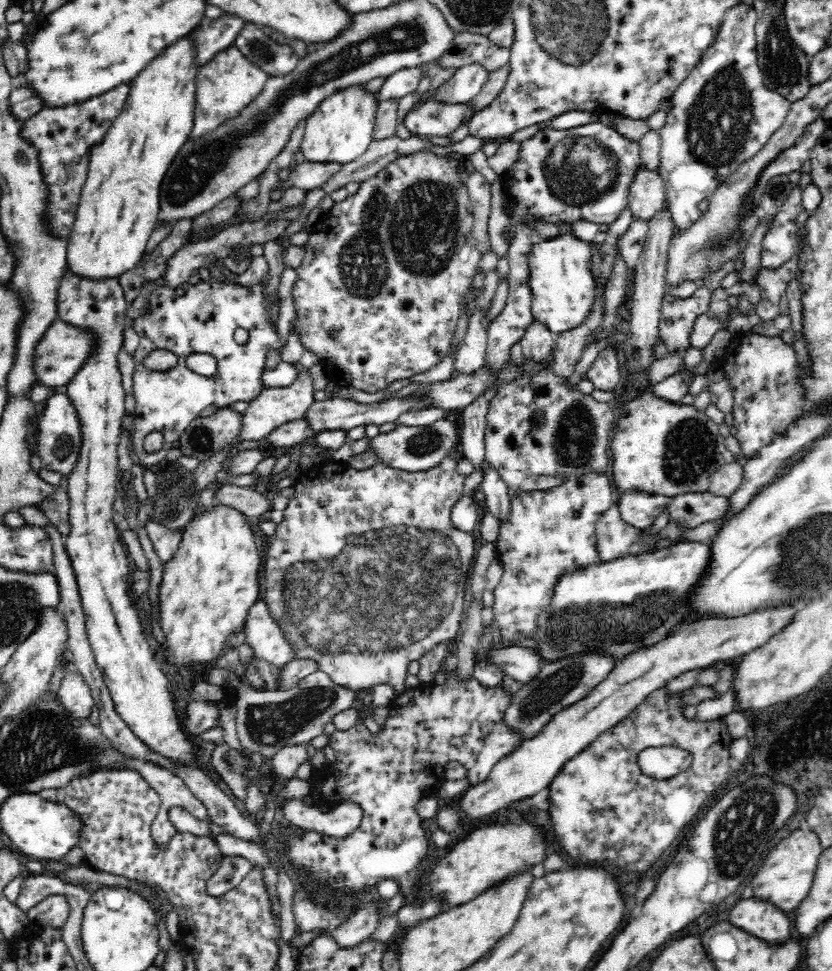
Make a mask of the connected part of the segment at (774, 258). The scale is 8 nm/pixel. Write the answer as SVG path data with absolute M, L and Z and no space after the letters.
M799 186L793 187L780 207L780 212L773 215L772 224L762 240L762 268L776 270L797 254L799 225L796 223L796 217L803 211L801 195L802 189Z

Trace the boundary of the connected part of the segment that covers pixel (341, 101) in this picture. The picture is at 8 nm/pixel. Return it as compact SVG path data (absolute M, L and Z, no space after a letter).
M365 85L350 87L325 98L318 108L306 119L306 128L301 141L300 149L304 158L309 163L338 163L346 164L358 160L366 150L372 140L372 128L374 126L374 116L376 116L376 99L374 93L368 92Z

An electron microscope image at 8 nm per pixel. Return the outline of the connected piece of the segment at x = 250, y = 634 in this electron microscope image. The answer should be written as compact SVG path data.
M260 594L247 614L239 633L240 638L251 647L253 656L283 667L295 658L295 648L288 643L280 625L269 614L267 604Z

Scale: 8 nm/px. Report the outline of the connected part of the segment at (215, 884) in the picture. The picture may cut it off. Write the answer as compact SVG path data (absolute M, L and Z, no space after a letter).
M225 856L215 874L207 880L207 891L213 896L226 894L236 888L252 868L253 865L244 856Z

